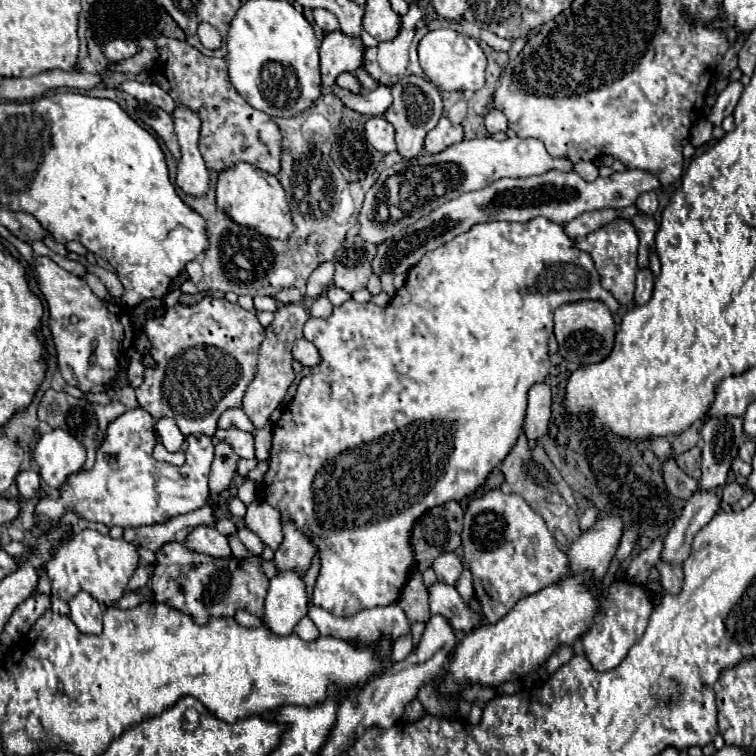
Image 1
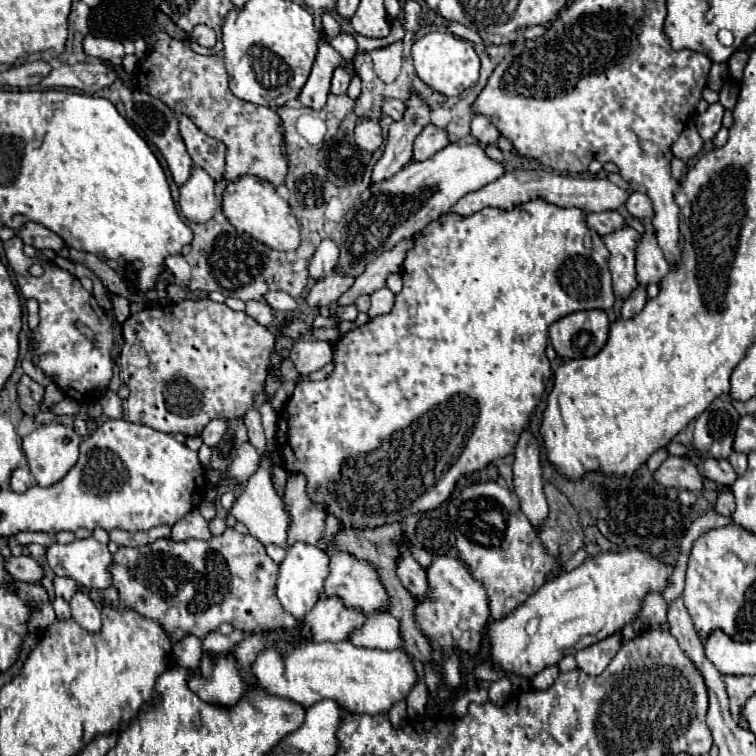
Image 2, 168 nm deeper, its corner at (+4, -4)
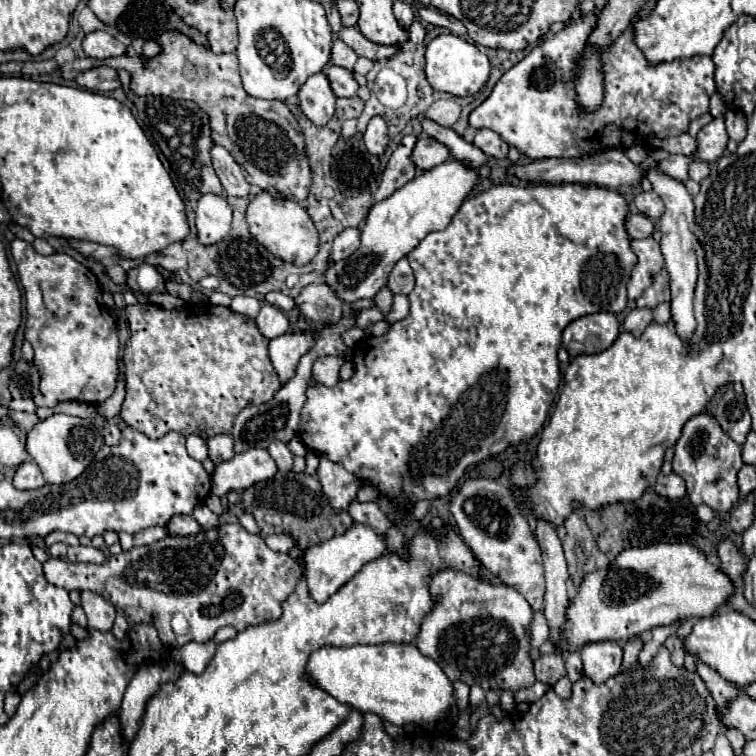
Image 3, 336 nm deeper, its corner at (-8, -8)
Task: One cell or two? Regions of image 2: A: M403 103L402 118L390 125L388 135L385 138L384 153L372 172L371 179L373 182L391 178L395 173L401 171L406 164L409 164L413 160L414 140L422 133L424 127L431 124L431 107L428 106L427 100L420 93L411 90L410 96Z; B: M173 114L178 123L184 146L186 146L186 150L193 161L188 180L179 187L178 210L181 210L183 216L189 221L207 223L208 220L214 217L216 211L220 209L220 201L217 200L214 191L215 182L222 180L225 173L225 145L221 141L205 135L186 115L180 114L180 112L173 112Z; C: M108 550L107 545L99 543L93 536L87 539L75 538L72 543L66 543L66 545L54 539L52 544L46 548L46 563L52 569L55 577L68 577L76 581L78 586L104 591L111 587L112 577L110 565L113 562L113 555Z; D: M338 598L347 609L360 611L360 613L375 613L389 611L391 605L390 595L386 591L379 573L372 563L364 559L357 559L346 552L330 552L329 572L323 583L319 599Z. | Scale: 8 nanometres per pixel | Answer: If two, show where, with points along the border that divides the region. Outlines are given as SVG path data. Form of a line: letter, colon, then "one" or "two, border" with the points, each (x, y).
A: one
B: two, border (193, 164), (199, 165), (215, 181)
C: one
D: one

